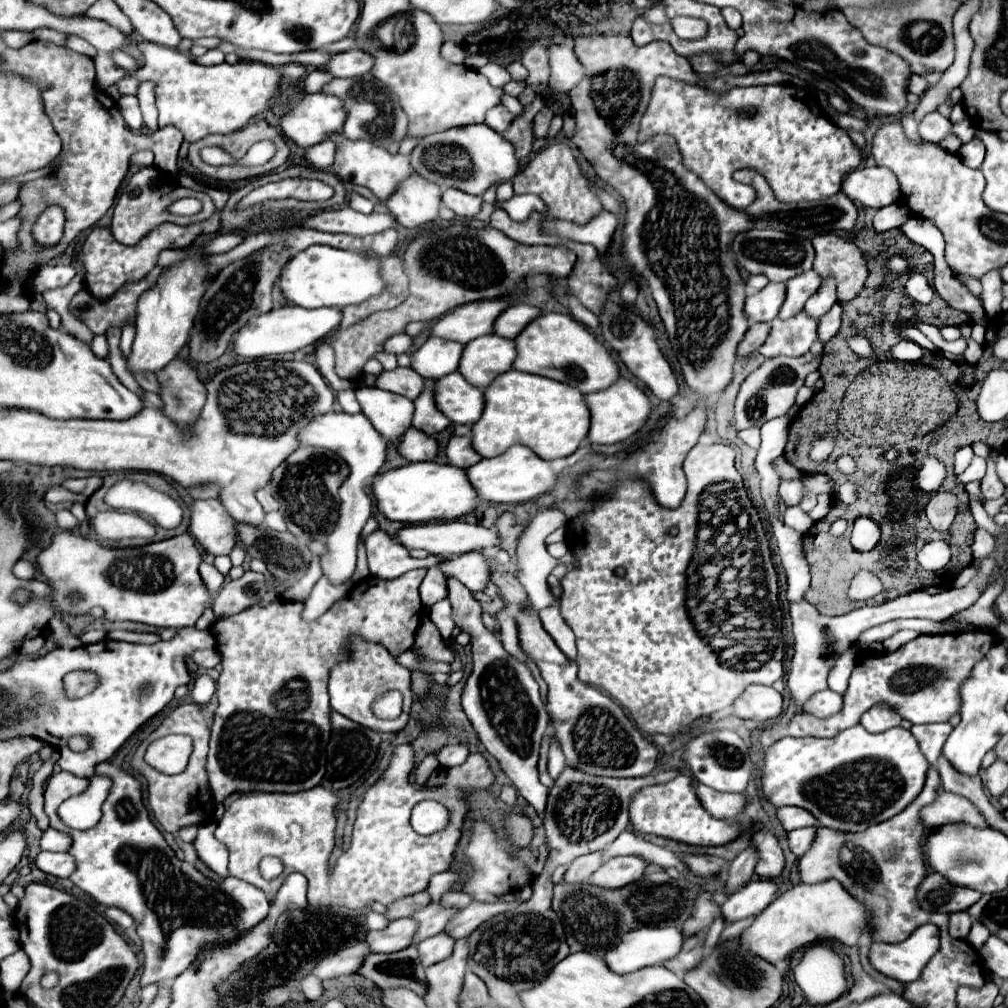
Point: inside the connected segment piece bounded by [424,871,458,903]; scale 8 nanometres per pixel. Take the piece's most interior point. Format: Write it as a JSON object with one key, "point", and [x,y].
{"point":[442,882]}

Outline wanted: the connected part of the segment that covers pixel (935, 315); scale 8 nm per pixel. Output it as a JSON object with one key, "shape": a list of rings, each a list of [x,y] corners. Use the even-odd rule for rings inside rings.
{"shape":[[[934,295],[934,299],[928,305],[914,303],[914,307],[918,311],[920,321],[926,321],[926,323],[936,325],[936,327],[964,325],[968,321],[968,317],[962,311],[952,311],[952,307],[948,307],[944,303],[944,299],[940,299],[940,295]]]}

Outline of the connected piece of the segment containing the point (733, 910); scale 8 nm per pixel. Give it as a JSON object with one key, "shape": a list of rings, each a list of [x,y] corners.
{"shape":[[[750,881],[736,893],[728,895],[726,901],[720,905],[722,919],[726,923],[734,923],[746,917],[758,915],[768,903],[774,901],[778,885],[774,881]]]}

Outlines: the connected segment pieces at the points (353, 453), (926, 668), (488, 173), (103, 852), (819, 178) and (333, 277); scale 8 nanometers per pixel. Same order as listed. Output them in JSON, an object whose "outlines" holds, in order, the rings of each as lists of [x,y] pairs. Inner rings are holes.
{"outlines":[[[[330,411],[324,415],[318,415],[312,419],[300,433],[298,433],[300,447],[324,447],[330,451],[336,451],[350,467],[352,473],[348,481],[340,487],[340,517],[336,527],[324,535],[326,551],[320,555],[320,567],[324,577],[332,585],[344,585],[356,569],[356,553],[358,553],[358,539],[360,531],[366,525],[370,511],[372,511],[372,497],[370,497],[370,483],[374,475],[380,473],[380,467],[386,461],[386,439],[374,431],[372,423],[366,419],[366,415],[356,413],[344,413],[344,411]]],[[[976,629],[968,633],[948,633],[948,635],[920,635],[908,641],[894,653],[878,659],[860,659],[852,671],[850,687],[846,691],[844,707],[832,719],[816,719],[808,713],[792,715],[786,723],[778,721],[766,729],[760,737],[762,749],[768,749],[782,737],[830,737],[852,725],[860,723],[864,711],[876,703],[890,703],[904,719],[912,723],[940,723],[960,713],[960,685],[968,679],[974,665],[984,659],[984,655],[996,643],[996,635],[988,629]]],[[[484,123],[456,127],[420,139],[410,155],[410,165],[418,175],[442,189],[456,187],[470,195],[482,195],[492,183],[512,179],[518,171],[518,159],[514,157],[512,143]]],[[[112,761],[100,763],[96,773],[108,775],[114,783],[108,799],[104,801],[104,815],[96,827],[78,831],[60,823],[60,803],[74,793],[84,791],[88,785],[86,779],[68,771],[58,771],[48,777],[44,809],[50,817],[50,827],[66,831],[74,839],[70,853],[78,867],[70,877],[72,883],[92,895],[98,903],[120,907],[134,917],[144,953],[142,987],[178,977],[192,959],[196,959],[200,949],[210,943],[208,937],[214,941],[232,939],[268,915],[268,899],[262,889],[236,877],[216,883],[198,873],[190,863],[176,859],[144,807],[142,783],[134,775]]],[[[658,77],[642,117],[640,141],[660,133],[672,135],[678,141],[684,165],[736,209],[752,205],[756,192],[751,186],[736,183],[732,171],[742,167],[760,171],[760,163],[762,175],[770,187],[776,187],[776,199],[782,203],[828,199],[840,191],[842,177],[862,163],[862,153],[848,133],[826,117],[809,92],[801,89],[792,93],[790,86],[758,85],[734,87],[726,95],[716,95],[678,79]],[[736,111],[758,113],[742,119]]],[[[310,245],[296,253],[284,267],[276,281],[286,303],[294,303],[306,309],[318,307],[346,307],[366,301],[384,289],[380,269],[374,259],[364,259],[356,251],[334,249],[328,245]]]]}

